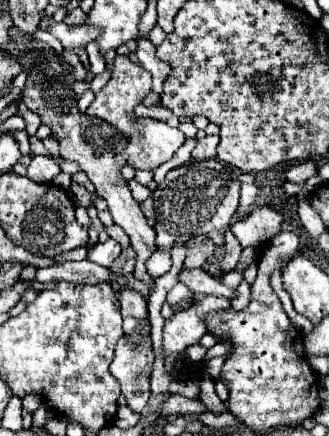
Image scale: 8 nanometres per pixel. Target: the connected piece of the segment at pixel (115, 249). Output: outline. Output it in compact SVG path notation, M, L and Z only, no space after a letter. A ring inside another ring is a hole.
M108 239L106 243L98 243L94 249L88 251L88 261L98 263L102 267L112 267L114 259L120 255L120 245L112 239Z

